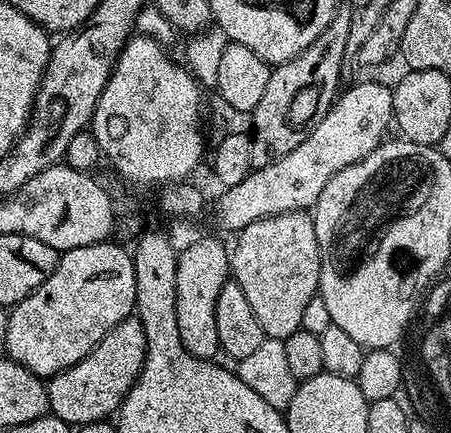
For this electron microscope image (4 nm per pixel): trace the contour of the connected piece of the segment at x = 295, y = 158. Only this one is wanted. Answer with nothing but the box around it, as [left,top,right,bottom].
[217,84,393,234]

